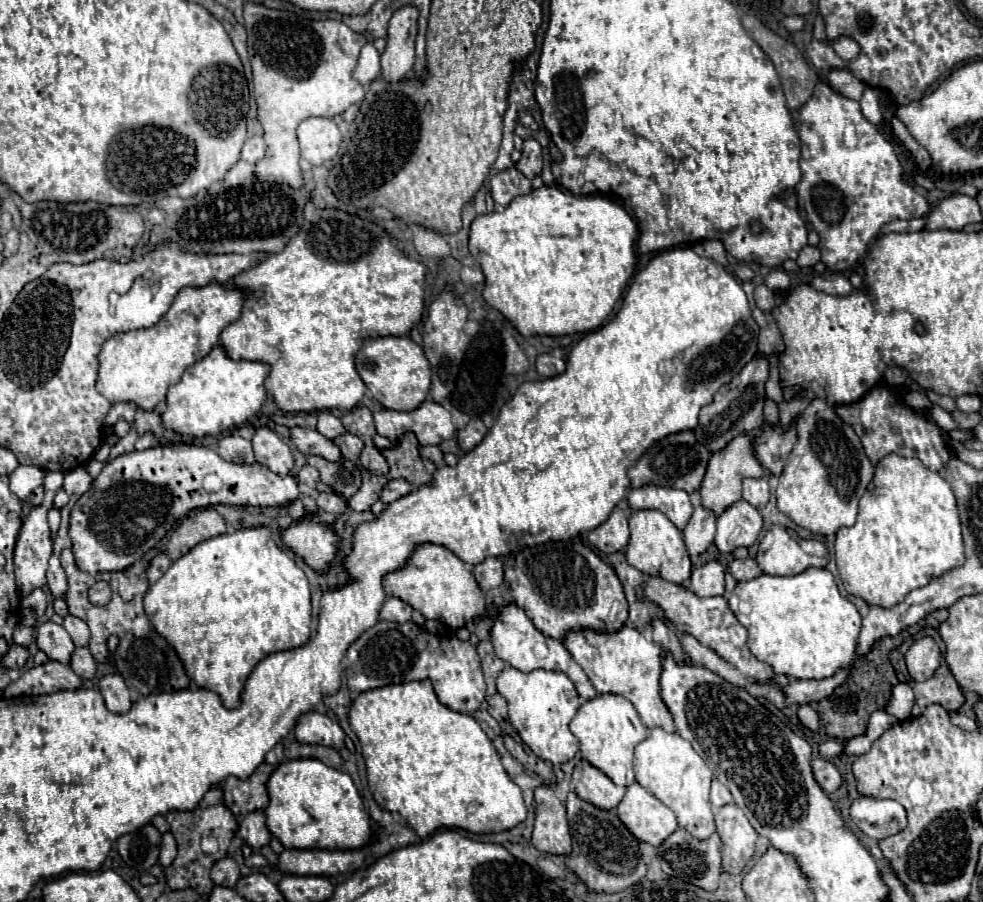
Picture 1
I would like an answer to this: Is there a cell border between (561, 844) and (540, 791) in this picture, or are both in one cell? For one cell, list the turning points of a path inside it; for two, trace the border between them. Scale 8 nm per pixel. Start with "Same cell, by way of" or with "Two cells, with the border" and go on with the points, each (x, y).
Same cell, by way of (552, 840), (551, 825)

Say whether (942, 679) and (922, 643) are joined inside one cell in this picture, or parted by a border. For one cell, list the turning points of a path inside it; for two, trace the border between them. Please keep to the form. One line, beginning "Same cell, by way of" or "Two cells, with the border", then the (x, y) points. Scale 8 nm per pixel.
Two cells, with the border (916, 681), (924, 682), (929, 680), (942, 664), (943, 658)

